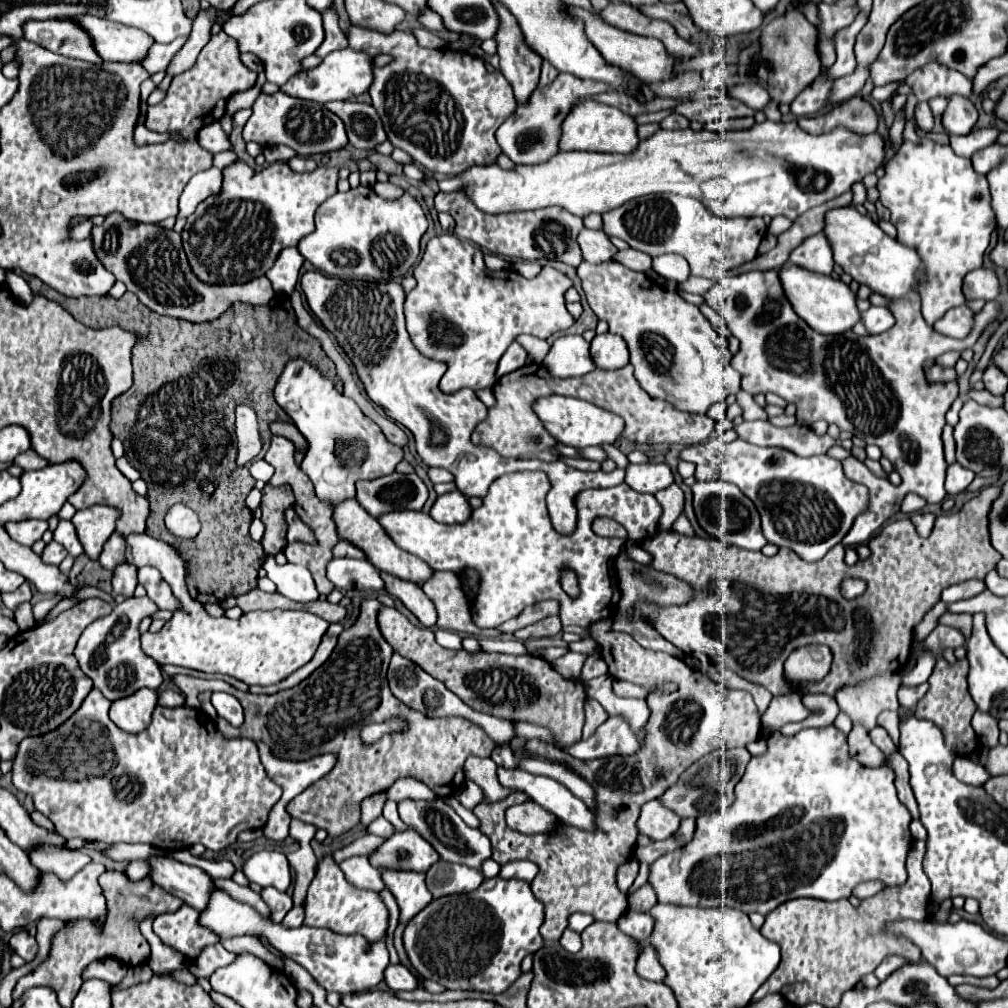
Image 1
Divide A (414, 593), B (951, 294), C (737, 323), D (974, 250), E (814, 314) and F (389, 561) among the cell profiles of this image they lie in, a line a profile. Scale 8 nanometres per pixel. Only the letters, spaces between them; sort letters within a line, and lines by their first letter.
A
B D
C
E
F

